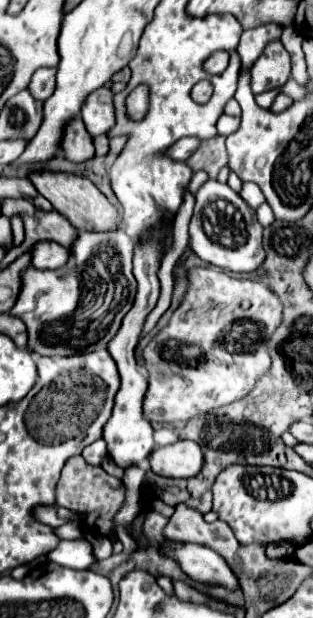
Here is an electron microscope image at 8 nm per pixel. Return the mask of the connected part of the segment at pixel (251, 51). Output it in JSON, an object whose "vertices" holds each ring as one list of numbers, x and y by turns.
{"vertices":[[268,23,264,27,244,31,240,37,240,45,238,45,238,55,242,59,242,67,252,67,254,61,262,55,266,43,270,43,272,39,278,39,280,31,282,31,282,27,276,23]]}

